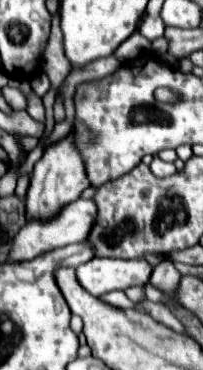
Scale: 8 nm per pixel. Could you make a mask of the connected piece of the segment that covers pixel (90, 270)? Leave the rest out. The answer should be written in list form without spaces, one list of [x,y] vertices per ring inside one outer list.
[[[93,258],[77,266],[81,286],[93,296],[103,296],[113,290],[127,290],[131,286],[145,286],[153,266],[145,260],[105,260]]]

